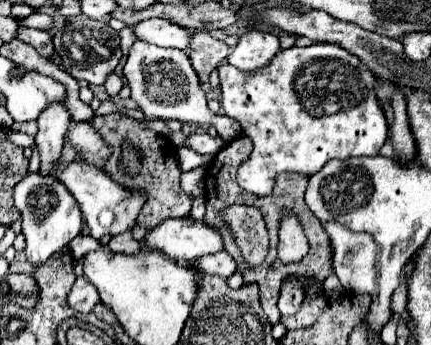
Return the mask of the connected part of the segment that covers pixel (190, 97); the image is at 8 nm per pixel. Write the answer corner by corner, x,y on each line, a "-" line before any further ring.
135,41
129,49
125,63
125,77
129,81
131,99
141,107
141,111
155,119
179,119
181,123
213,125
219,137
229,143
242,134
241,125
231,117
221,117
209,111
205,93
199,85
197,73
193,71
189,57
181,49
165,49
145,41

